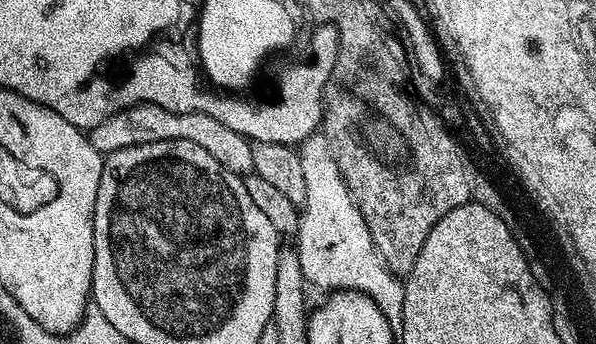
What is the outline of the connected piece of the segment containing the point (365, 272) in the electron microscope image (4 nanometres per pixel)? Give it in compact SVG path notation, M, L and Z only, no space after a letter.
M316 132L304 142L299 143L297 149L301 156L301 169L305 176L305 200L301 207L297 235L297 241L299 241L297 249L304 283L311 285L312 282L317 289L327 290L326 292L356 290L362 294L368 294L377 304L377 308L381 308L381 312L385 314L392 328L402 327L405 308L403 282L379 259L379 253L373 244L373 236L369 236L369 228L365 228L365 220L351 198L347 181L343 179L343 173L337 168L337 160L333 160L331 142L325 140L322 133Z

